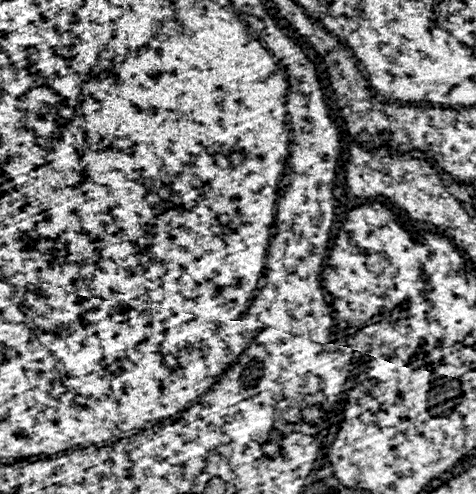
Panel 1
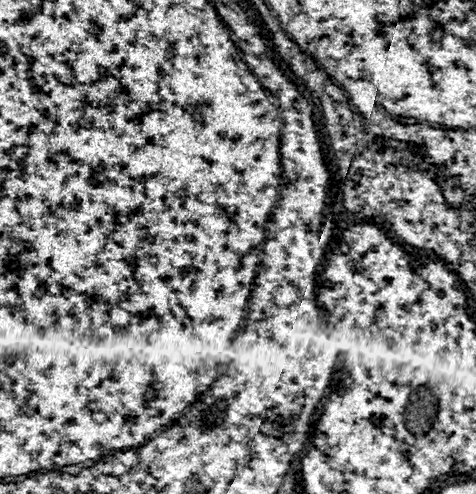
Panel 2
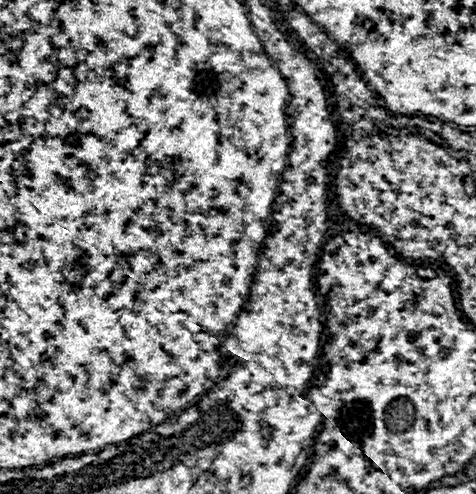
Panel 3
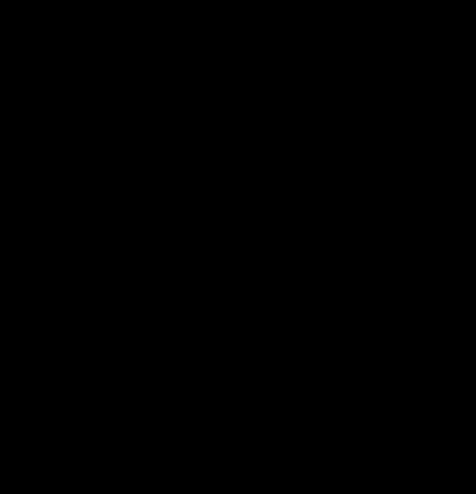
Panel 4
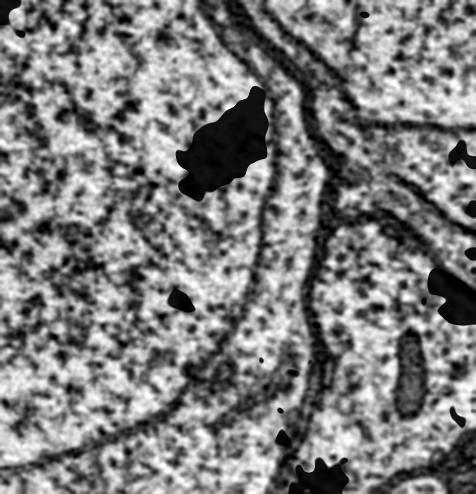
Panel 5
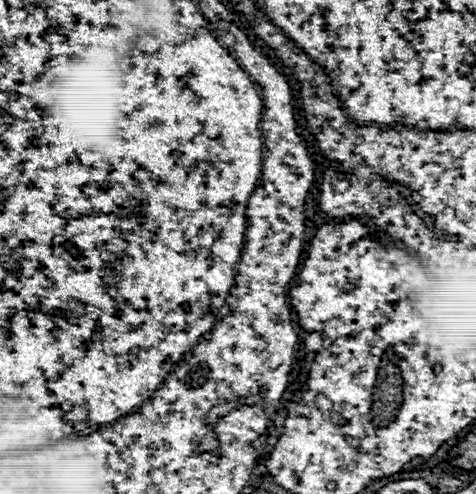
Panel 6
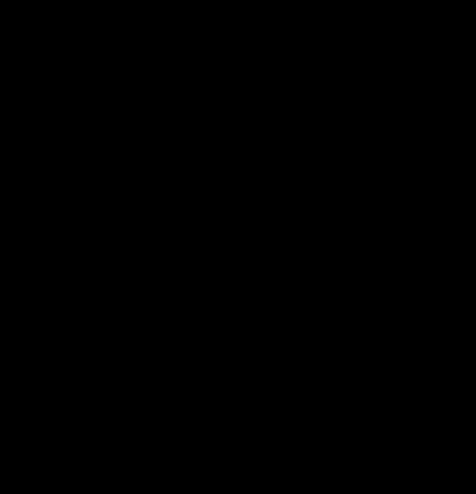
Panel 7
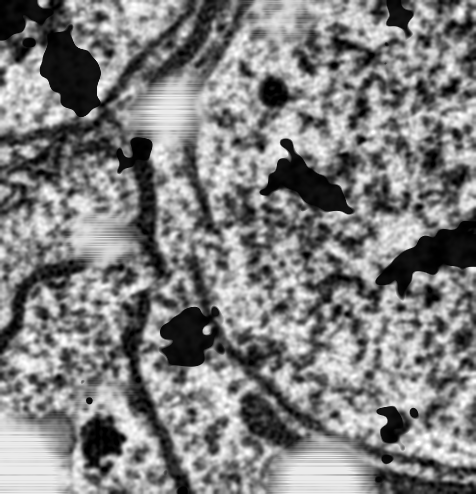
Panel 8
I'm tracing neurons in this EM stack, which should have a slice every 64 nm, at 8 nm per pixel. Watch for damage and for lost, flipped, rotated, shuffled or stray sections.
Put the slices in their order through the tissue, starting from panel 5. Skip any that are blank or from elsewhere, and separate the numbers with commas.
5, 6, 1, 2, 8, 3

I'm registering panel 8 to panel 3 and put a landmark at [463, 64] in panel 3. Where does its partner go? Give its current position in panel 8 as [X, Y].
[16, 74]

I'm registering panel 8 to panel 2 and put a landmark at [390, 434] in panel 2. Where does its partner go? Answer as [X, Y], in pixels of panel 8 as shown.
[88, 453]

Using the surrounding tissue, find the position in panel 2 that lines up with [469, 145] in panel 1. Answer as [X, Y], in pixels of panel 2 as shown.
[469, 167]

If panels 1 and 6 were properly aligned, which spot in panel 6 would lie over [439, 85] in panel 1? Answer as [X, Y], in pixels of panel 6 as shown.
[414, 108]

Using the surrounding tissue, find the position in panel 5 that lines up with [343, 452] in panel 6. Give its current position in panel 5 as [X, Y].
[367, 454]

